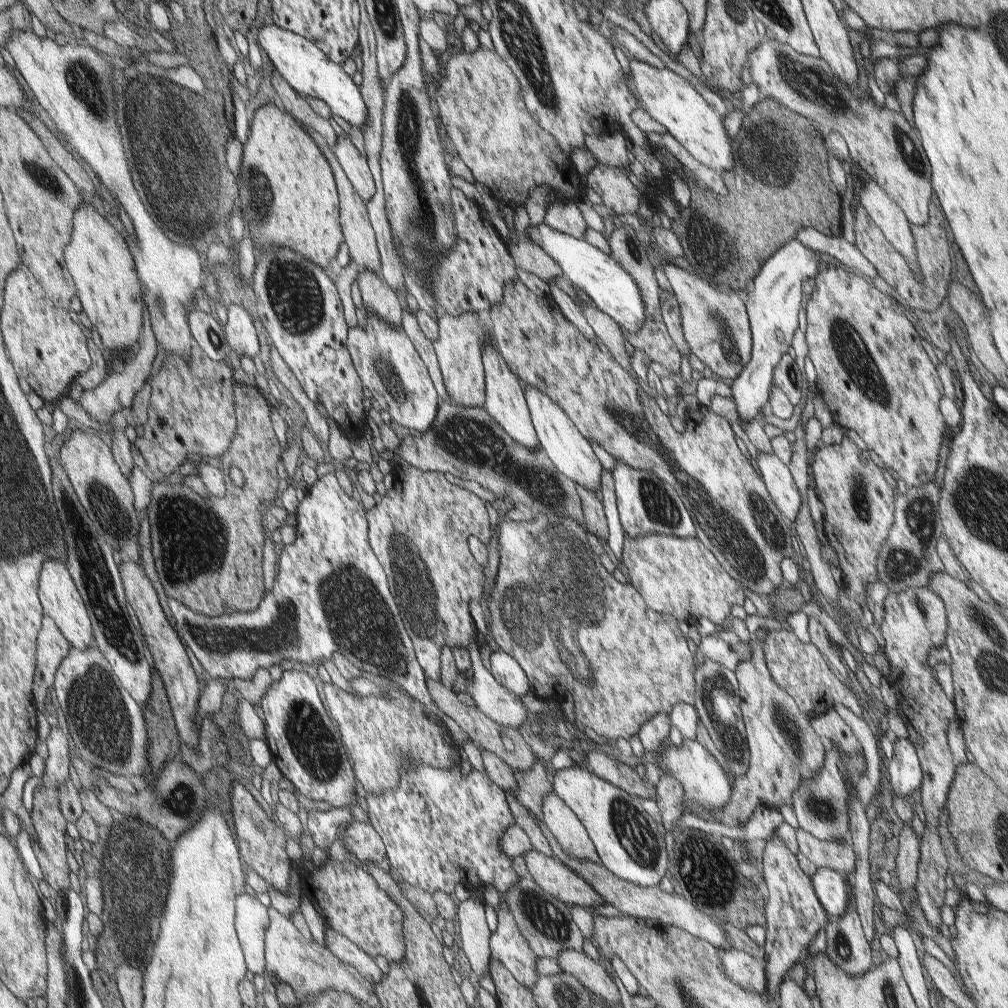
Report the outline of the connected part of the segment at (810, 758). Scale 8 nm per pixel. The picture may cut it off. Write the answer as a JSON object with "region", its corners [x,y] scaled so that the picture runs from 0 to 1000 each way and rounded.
{"region":[[[743,635],[744,652],[734,656],[727,665],[733,682],[733,699],[736,718],[739,720],[739,737],[743,744],[743,760],[737,769],[727,769],[724,778],[724,791],[716,801],[709,801],[702,806],[703,813],[717,817],[719,820],[729,820],[739,816],[747,804],[755,798],[772,802],[778,796],[784,801],[784,791],[797,773],[808,771],[815,759],[819,735],[810,730],[804,722],[804,714],[797,709],[783,688],[780,688],[762,669],[758,659],[757,636]]]}

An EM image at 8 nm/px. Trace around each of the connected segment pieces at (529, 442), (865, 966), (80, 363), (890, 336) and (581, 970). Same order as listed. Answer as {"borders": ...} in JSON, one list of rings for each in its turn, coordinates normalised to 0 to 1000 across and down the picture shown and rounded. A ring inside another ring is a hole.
{"borders":[[[[489,337],[479,345],[478,363],[481,365],[481,398],[478,405],[510,438],[518,441],[522,446],[529,447],[529,444],[533,442],[534,435],[533,429],[529,426],[526,409],[523,409],[524,404],[521,403],[522,395],[519,395],[513,375],[505,369],[502,359],[492,347]]],[[[846,888],[845,897],[842,899],[840,906],[822,912],[822,915],[820,915],[816,923],[819,928],[819,942],[817,946],[826,957],[835,961],[840,967],[854,967],[866,958],[864,955],[863,938],[857,931],[848,904]]],[[[25,262],[8,275],[2,325],[15,366],[31,387],[51,401],[63,399],[63,395],[74,387],[74,379],[78,379],[92,362],[87,345],[88,331],[68,313],[66,308],[57,306],[47,296],[42,281]]],[[[820,264],[814,266],[808,275],[809,284],[805,288],[803,298],[799,304],[799,315],[801,316],[801,325],[799,325],[799,339],[801,340],[801,353],[809,370],[811,370],[809,386],[810,390],[815,393],[816,399],[822,404],[824,416],[836,427],[842,426],[850,430],[850,433],[858,439],[861,446],[866,447],[872,456],[880,463],[881,468],[884,468],[889,475],[895,477],[900,484],[914,483],[926,476],[926,468],[930,464],[930,444],[933,444],[934,431],[936,431],[936,415],[931,405],[932,395],[935,391],[935,382],[930,377],[930,369],[928,363],[922,359],[918,347],[912,341],[912,333],[908,329],[908,325],[898,313],[892,308],[893,303],[882,294],[874,292],[868,284],[864,284],[862,280],[858,280],[854,274],[849,271],[838,269],[836,266],[828,264]]],[[[559,942],[553,949],[555,962],[572,970],[587,988],[608,997],[614,997],[615,987],[612,978],[604,970],[604,966],[594,958],[594,954],[586,952],[577,943]]]]}

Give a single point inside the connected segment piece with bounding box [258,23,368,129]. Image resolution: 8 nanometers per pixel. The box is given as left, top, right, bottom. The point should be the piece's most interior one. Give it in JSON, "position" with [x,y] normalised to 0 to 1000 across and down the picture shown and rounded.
{"position":[305,67]}

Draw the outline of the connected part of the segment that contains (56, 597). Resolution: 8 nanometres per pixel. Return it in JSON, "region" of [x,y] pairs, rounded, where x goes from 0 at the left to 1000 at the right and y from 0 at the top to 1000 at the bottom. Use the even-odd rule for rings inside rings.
{"region":[[[47,555],[40,570],[38,589],[44,602],[44,609],[48,610],[57,619],[71,642],[75,642],[77,645],[87,645],[89,642],[95,641],[93,622],[84,595],[78,588],[66,561],[59,556]]]}

